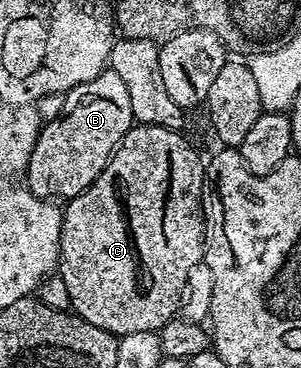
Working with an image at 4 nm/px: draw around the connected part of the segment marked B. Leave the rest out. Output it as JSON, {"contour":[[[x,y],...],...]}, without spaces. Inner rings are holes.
{"contour":[[[107,70],[91,80],[83,80],[65,93],[62,109],[41,125],[24,183],[42,200],[65,202],[78,196],[108,166],[118,143],[134,127],[132,102],[120,74]],[[55,196],[55,197],[54,197]]]}

